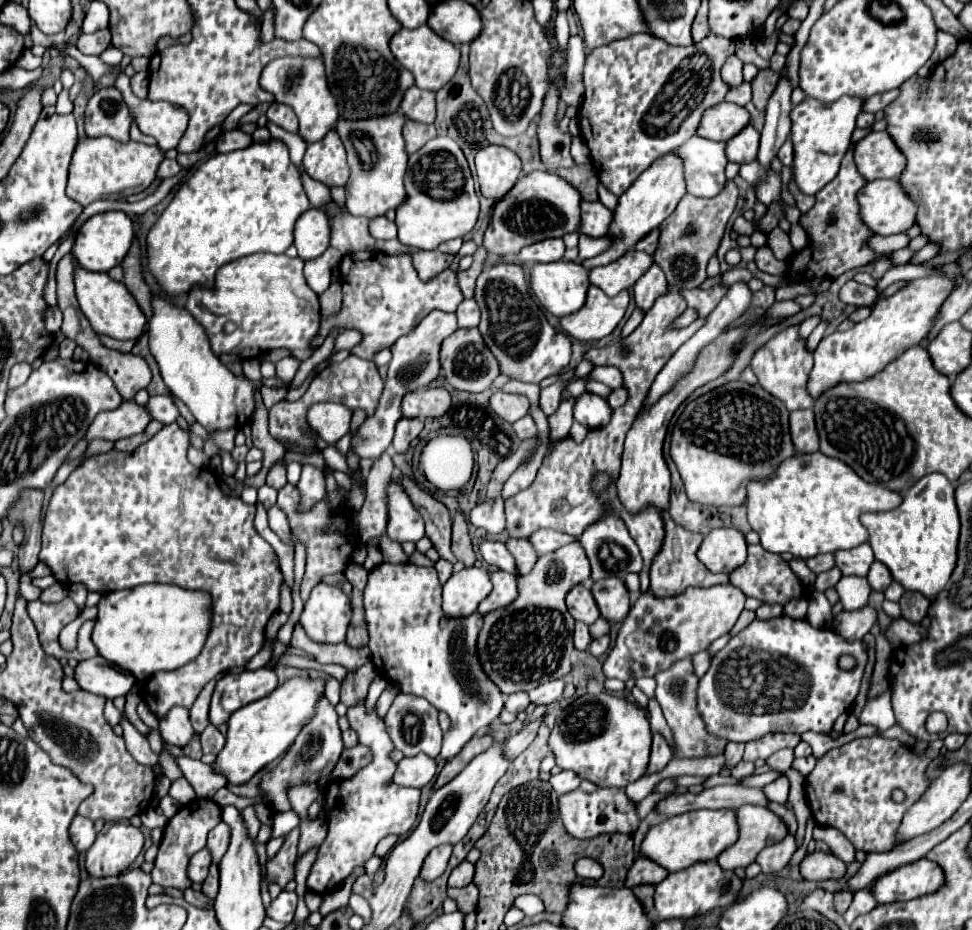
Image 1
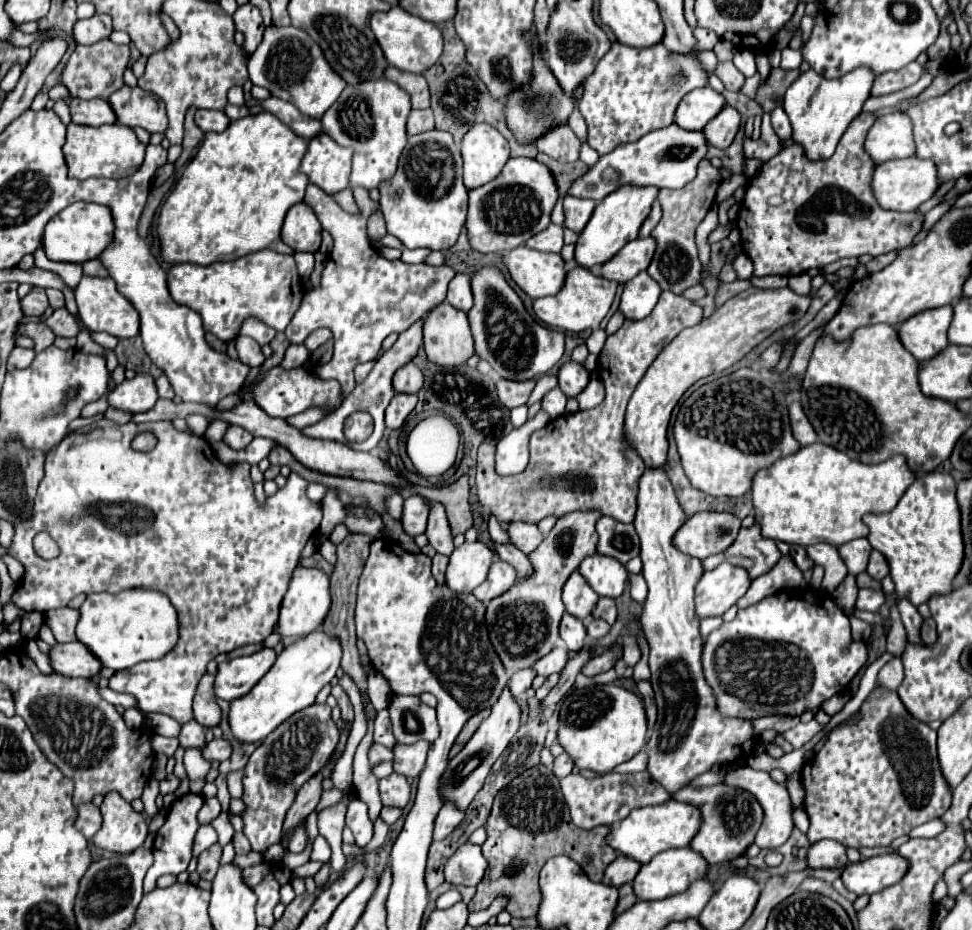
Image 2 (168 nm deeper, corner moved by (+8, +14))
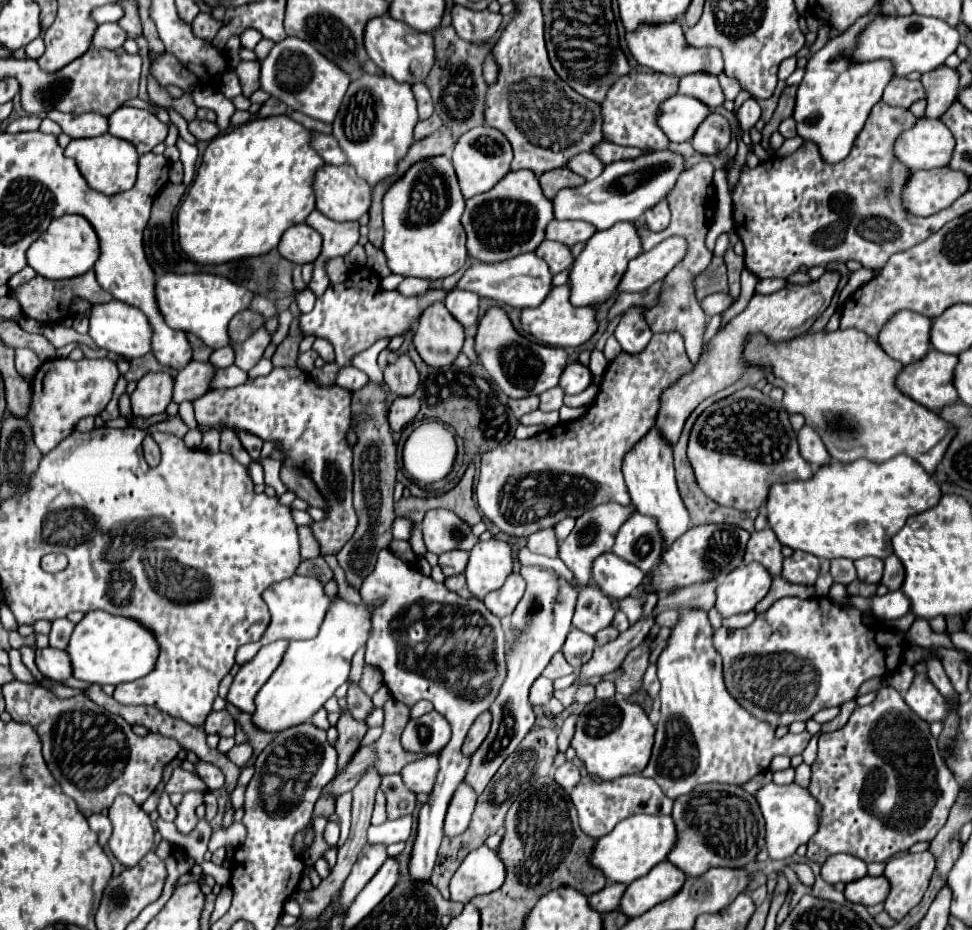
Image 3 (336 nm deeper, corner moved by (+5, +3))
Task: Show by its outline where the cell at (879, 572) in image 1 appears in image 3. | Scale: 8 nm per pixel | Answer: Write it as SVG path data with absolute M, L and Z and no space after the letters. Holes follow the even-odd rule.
M890 555L884 559L884 575L882 575L882 585L886 585L890 591L898 591L904 581L904 567L900 561L896 561L896 555Z

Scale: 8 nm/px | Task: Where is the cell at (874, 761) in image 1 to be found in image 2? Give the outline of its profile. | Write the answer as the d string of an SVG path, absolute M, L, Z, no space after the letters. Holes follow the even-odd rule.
M877 686L871 694L881 694L881 702L879 700L865 700L861 704L861 708L859 708L861 718L855 724L839 724L839 726L835 726L829 732L829 736L827 736L823 748L819 750L819 754L815 754L813 762L809 758L805 762L805 766L803 766L803 770L801 770L801 780L803 780L805 792L807 792L803 806L805 806L805 812L809 814L809 820L811 820L811 826L809 826L809 832L807 832L809 844L815 844L819 840L831 838L831 840L837 840L837 842L845 844L847 848L857 848L857 850L859 848L873 848L873 846L889 846L889 842L893 842L899 836L909 834L915 826L919 826L923 822L929 822L933 818L941 818L941 814L945 814L949 810L949 806L951 806L951 798L953 798L951 794L953 794L953 790L949 790L949 784L945 782L945 776L941 774L941 768L939 768L939 762L937 762L937 746L935 746L937 732L931 730L925 722L917 722L917 718L913 718L905 710L903 702L897 698L895 692L887 692L881 686Z

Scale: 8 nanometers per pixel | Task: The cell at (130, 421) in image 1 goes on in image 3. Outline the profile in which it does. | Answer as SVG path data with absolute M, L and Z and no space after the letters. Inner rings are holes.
M148 373L138 381L136 391L130 395L134 417L152 417L166 411L172 397L174 379L168 373Z

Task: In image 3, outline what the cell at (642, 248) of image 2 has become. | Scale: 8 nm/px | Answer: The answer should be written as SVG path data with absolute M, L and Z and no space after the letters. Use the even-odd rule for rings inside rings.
M670 237L650 251L640 253L628 263L626 273L618 283L618 291L644 291L660 281L680 257L684 257L686 241L682 237Z

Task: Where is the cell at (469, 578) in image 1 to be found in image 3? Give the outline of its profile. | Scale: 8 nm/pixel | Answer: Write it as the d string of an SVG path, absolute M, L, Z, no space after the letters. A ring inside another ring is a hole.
M480 541L470 549L470 559L464 569L466 585L472 597L482 599L492 589L498 589L512 571L514 553L506 541Z

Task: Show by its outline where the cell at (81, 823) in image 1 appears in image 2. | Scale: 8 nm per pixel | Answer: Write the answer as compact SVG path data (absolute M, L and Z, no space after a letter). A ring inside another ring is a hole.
M81 804L79 806L79 818L77 818L77 830L85 834L87 840L93 838L93 834L101 828L101 812L95 804Z

